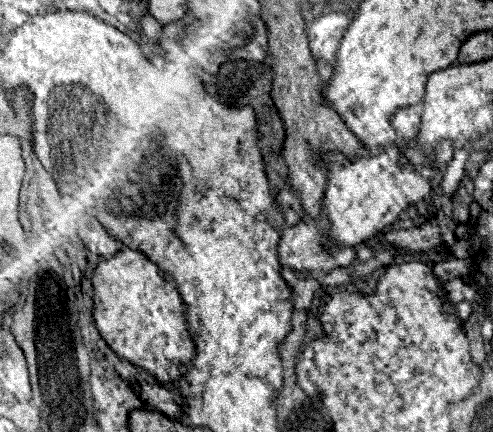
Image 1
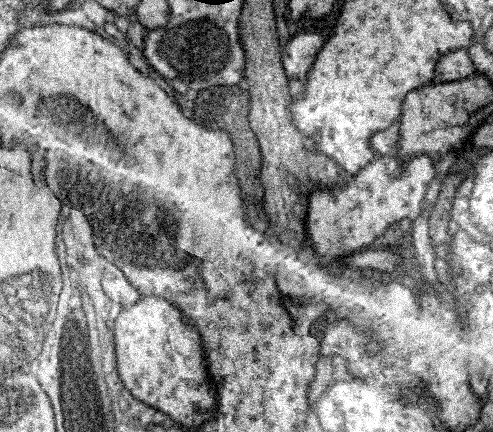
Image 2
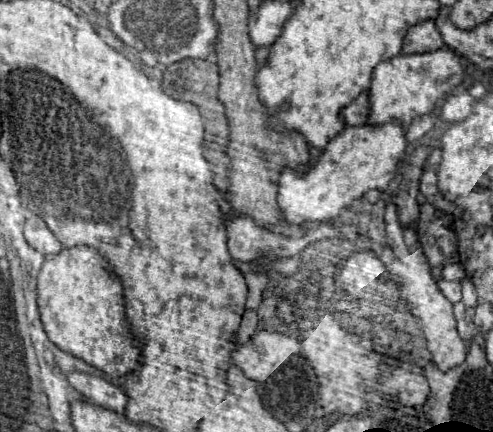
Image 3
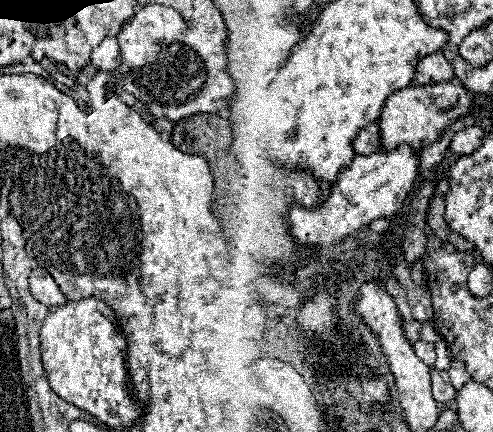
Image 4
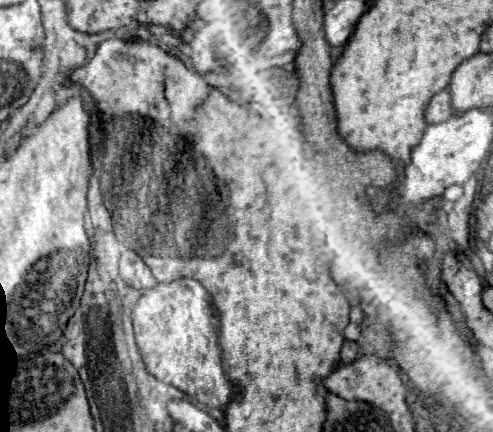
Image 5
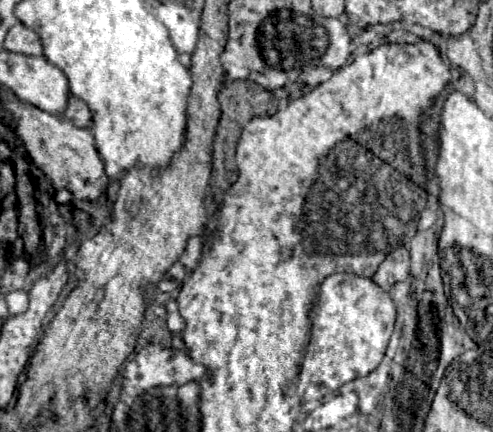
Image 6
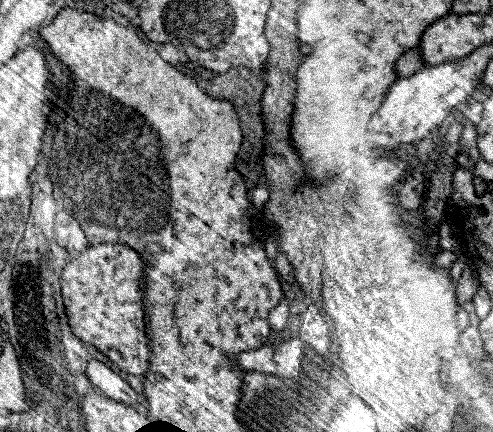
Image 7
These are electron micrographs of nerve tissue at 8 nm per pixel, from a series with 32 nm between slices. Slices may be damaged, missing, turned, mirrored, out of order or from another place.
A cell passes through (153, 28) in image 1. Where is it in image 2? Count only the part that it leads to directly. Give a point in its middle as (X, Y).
(136, 33)

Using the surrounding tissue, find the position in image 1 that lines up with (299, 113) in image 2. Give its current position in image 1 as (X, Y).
(324, 91)

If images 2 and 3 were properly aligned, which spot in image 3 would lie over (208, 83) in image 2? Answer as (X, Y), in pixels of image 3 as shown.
(175, 56)

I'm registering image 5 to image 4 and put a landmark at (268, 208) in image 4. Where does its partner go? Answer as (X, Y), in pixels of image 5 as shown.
(344, 184)

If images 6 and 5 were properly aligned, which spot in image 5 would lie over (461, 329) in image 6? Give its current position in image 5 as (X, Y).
(64, 329)

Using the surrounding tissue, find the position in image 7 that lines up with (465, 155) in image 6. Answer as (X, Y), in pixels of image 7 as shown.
(13, 112)

